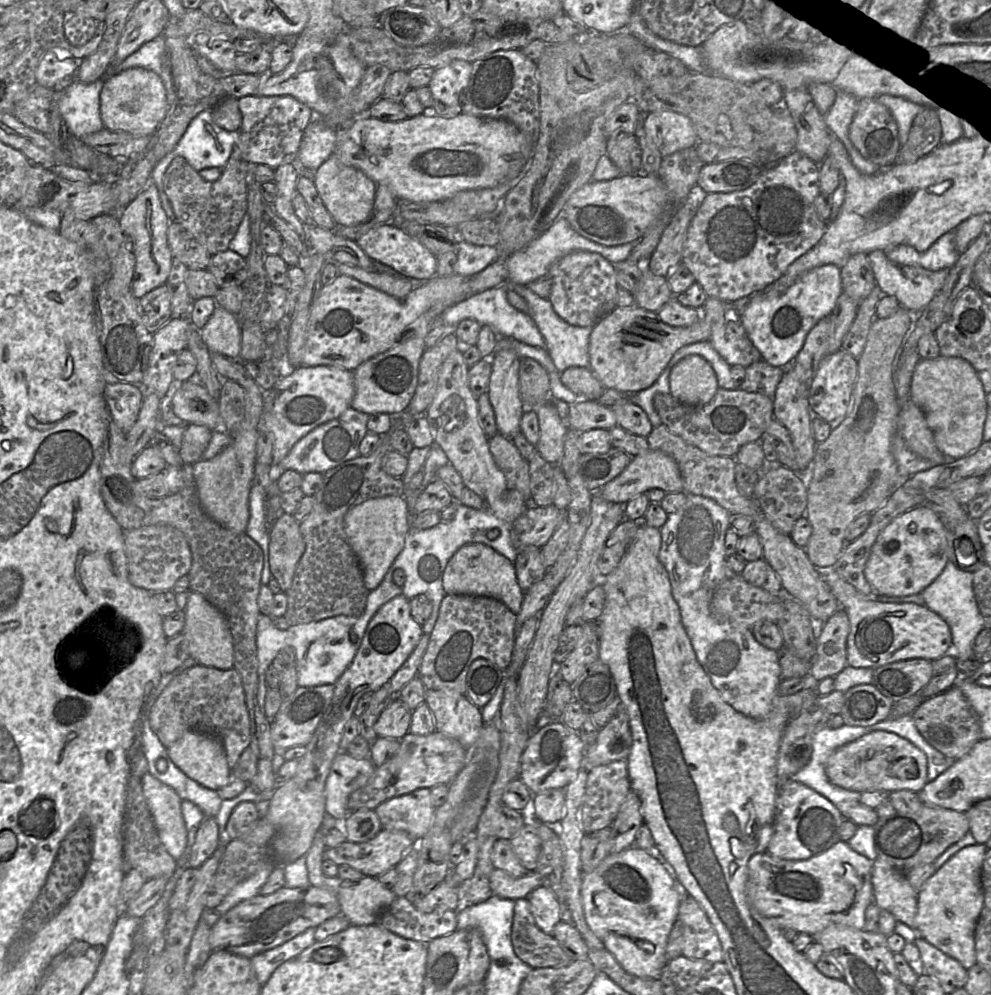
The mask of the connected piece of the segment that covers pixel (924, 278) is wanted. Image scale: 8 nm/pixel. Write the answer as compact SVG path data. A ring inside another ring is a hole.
M874 250L867 254L872 267L876 285L887 295L895 297L900 306L913 314L919 314L943 287L948 269L931 271L917 265L901 265L887 258L885 250Z

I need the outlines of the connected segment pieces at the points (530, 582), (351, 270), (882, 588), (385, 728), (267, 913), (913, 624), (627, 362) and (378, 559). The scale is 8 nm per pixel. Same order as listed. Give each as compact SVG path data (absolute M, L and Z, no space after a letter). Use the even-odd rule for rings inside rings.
M535 546L518 551L514 566L518 585L523 592L543 579L547 570L542 564L540 548Z
M337 264L339 274L350 276L364 284L397 298L405 297L414 287L410 278L386 272L366 270L348 264Z
M919 506L899 515L881 531L864 574L876 596L906 597L919 594L932 584L948 561L946 531L941 519L930 508Z
M395 698L381 713L374 725L378 737L401 740L410 729L412 712L399 698Z
M312 885L307 888L283 887L272 894L258 894L228 910L211 926L209 943L212 951L225 950L251 959L289 941L310 927L316 928L340 912L337 897L328 890Z
M834 567L817 568L850 621L847 638L847 664L853 668L879 667L909 659L935 661L952 650L952 635L947 623L924 605L881 603L863 595L844 581Z
M636 305L616 307L593 327L589 338L590 369L605 388L631 395L649 388L664 371L673 355L682 347L708 341L711 327L700 313L700 318L687 327L665 324L656 312Z
M402 496L371 498L351 507L344 516L346 539L358 557L364 584L369 591L376 589L388 569L403 550L410 528L410 515Z

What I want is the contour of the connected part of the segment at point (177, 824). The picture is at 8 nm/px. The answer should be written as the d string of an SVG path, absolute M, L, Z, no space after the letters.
M146 773L142 780L146 799L159 839L166 851L180 859L187 846L187 829L181 811L182 799L176 791Z

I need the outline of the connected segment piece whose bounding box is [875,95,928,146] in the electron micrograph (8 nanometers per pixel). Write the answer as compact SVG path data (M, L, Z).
M881 95L875 99L887 107L894 116L898 126L900 145L904 145L908 139L914 118L928 106L912 99L893 95Z

